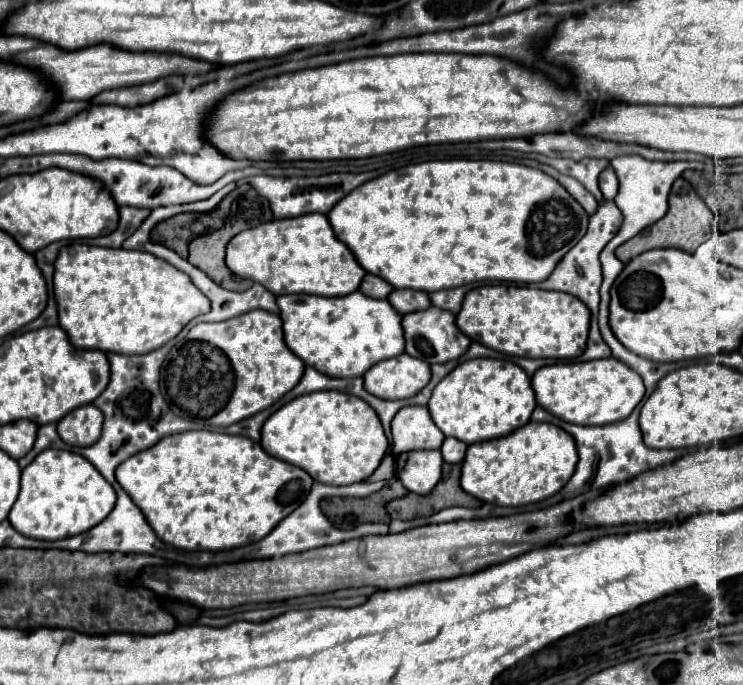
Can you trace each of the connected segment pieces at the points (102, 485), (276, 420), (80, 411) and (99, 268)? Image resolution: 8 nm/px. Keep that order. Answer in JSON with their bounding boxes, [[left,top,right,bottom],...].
[[9,450,115,540],[261,390,387,486],[57,404,103,446],[53,244,211,354]]

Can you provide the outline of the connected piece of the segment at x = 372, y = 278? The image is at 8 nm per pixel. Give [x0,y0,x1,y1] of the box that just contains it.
[359,274,393,298]

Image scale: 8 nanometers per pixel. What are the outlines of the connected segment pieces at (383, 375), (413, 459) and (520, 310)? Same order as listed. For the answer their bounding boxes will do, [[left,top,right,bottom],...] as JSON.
[[365,354,431,400],[395,450,443,494],[457,286,589,360]]

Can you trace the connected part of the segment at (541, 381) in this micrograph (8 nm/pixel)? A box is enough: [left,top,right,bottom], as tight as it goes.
[533,358,645,426]

